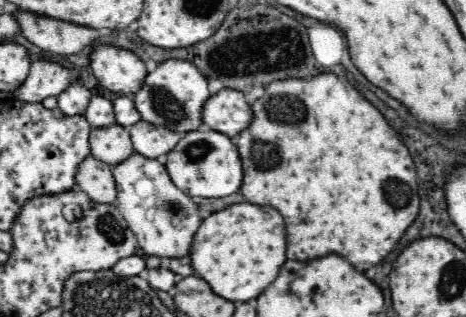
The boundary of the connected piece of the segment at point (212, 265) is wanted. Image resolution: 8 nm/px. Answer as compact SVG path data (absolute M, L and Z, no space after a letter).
M235 204L217 214L211 214L199 234L191 252L193 268L207 280L215 294L227 300L257 298L279 274L287 260L287 230L285 218L271 206Z

